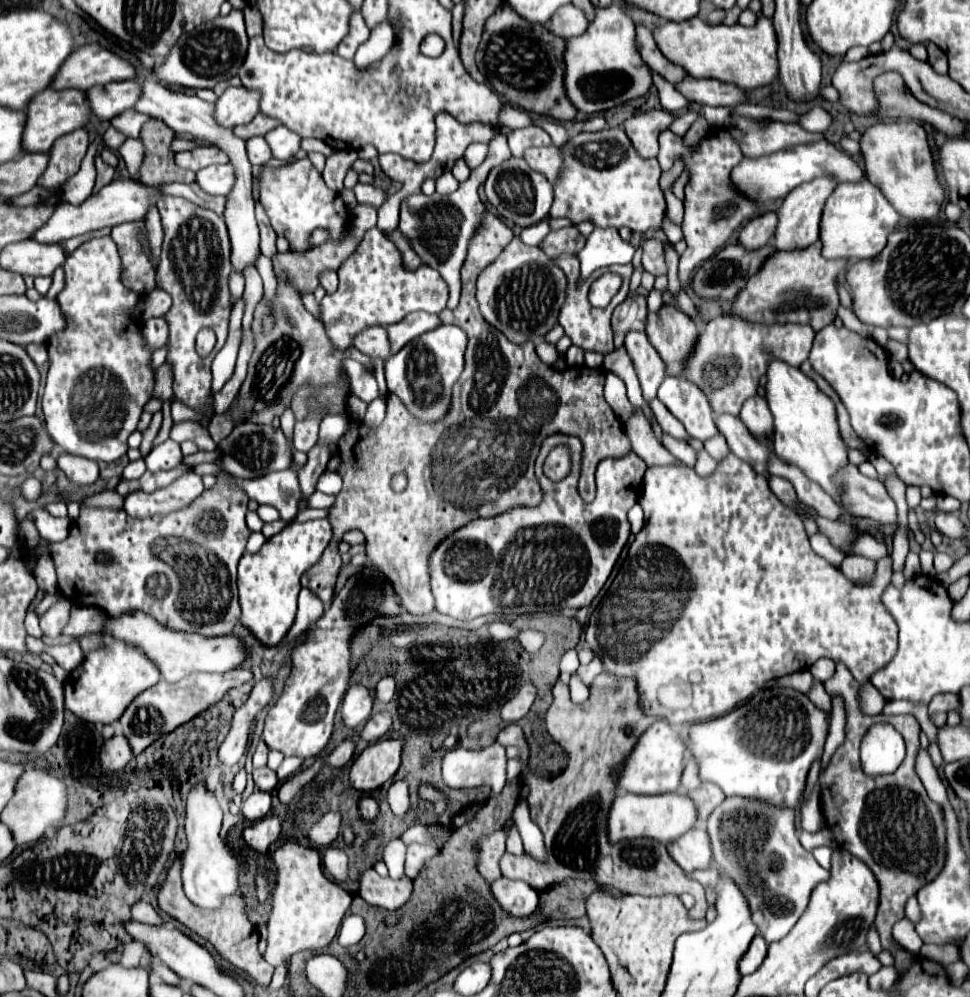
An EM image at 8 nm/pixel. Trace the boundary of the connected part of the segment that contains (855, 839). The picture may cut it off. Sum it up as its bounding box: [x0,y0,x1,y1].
[819,663,945,981]

